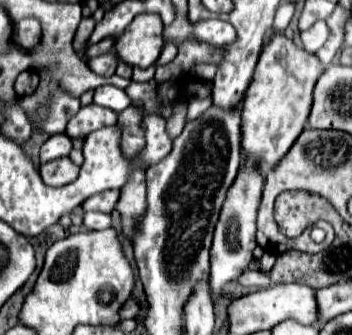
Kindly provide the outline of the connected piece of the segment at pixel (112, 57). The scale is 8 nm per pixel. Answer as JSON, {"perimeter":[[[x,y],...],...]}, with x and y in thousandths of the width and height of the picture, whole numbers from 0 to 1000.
{"perimeter":[[[307,155],[307,161],[290,161],[278,173],[261,173],[250,185],[250,197],[284,221],[284,227],[318,227],[330,215],[330,197],[335,197],[335,167],[324,155]]]}

